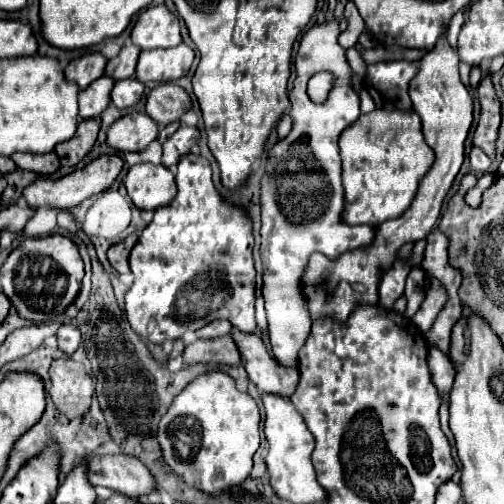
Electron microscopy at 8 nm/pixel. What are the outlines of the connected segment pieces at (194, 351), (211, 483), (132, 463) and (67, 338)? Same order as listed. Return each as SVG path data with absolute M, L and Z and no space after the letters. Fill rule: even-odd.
M222 336L214 340L196 340L188 344L184 350L184 366L196 364L196 362L240 366L242 358L232 336Z
M206 372L190 382L190 386L186 386L186 390L174 398L166 416L158 424L158 442L162 444L164 462L188 486L212 496L220 496L250 476L254 452L260 446L260 410L246 392L236 390L234 380L228 374ZM176 420L184 420L184 424L190 420L190 424L200 424L200 450L192 462L180 462L172 442L166 436L168 424L174 424Z
M106 454L86 456L88 482L92 484L98 500L109 498L114 493L128 498L140 498L156 490L150 470L134 456Z
M62 324L58 328L58 348L64 352L64 354L74 354L80 346L80 330L76 326L70 326L70 324Z

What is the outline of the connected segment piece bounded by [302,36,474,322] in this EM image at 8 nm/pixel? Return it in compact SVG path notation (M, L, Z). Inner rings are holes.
M446 36L436 42L436 46L422 58L420 70L410 82L410 98L416 114L422 120L422 132L430 148L434 148L434 162L426 176L420 180L418 192L410 204L410 208L396 220L384 222L376 228L376 238L370 246L358 248L342 254L336 262L326 258L324 254L314 252L308 260L308 266L302 274L302 290L308 302L312 322L318 318L332 318L336 322L346 322L350 312L356 306L378 304L378 284L386 270L396 260L398 250L406 242L418 242L426 238L438 222L442 202L462 166L464 160L464 140L472 126L472 98L458 74L458 54L446 42Z

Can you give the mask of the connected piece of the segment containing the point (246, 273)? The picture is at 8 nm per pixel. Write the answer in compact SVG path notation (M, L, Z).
M186 154L178 162L176 172L178 194L168 204L154 212L152 222L142 230L138 242L130 252L130 270L134 274L134 284L126 292L126 318L132 330L152 344L162 344L164 340L178 340L190 330L198 330L212 320L226 318L232 320L240 332L254 332L254 262L252 262L252 222L242 208L230 206L220 198L212 184L212 170L204 156Z

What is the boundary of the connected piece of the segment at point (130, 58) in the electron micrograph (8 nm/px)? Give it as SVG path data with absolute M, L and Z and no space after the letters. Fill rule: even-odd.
M126 44L120 54L112 60L108 60L108 66L106 66L106 76L114 78L116 82L118 80L126 80L128 76L134 76L134 70L136 70L136 62L138 62L138 54L140 54L140 48L134 46L134 44Z

